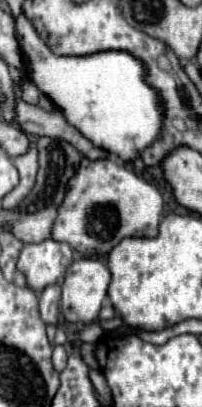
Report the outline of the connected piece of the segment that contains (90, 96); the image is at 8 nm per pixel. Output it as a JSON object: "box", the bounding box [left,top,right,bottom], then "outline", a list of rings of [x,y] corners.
{"box":[16,18,166,162],"outline":[[[16,18],[16,36],[24,58],[28,60],[28,74],[32,82],[42,94],[46,94],[54,102],[54,106],[64,114],[68,124],[80,130],[80,134],[86,136],[96,148],[106,150],[124,162],[134,162],[144,148],[152,146],[156,140],[162,138],[166,108],[160,100],[160,92],[146,82],[146,66],[140,58],[132,56],[126,50],[104,50],[88,56],[56,56],[44,44],[44,40],[40,40],[40,36],[26,18]]]}

